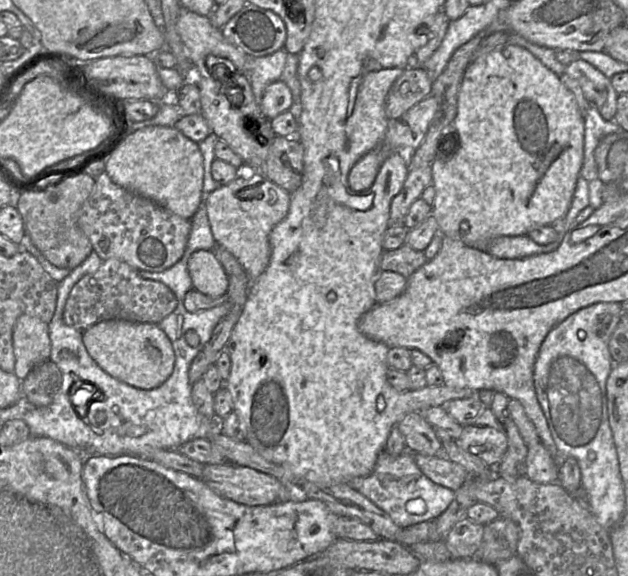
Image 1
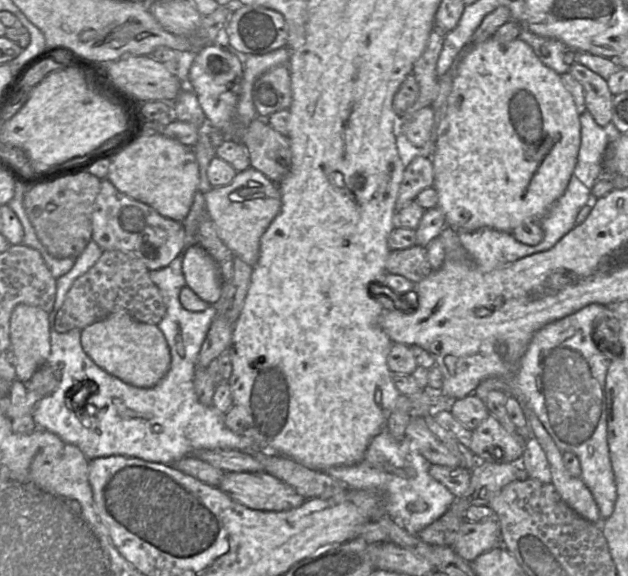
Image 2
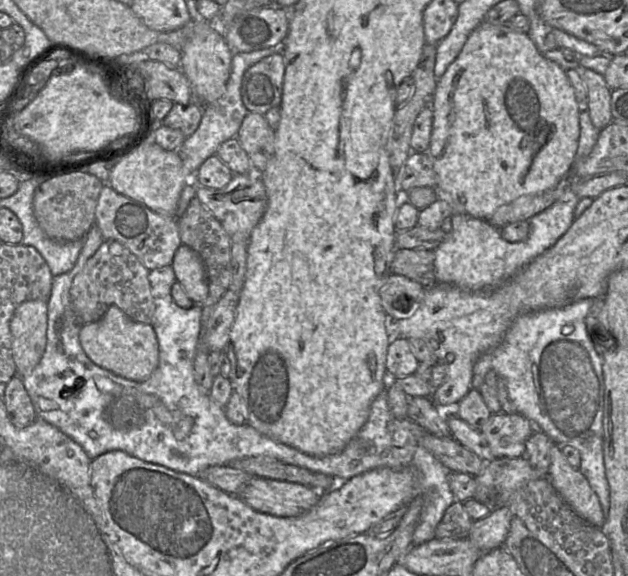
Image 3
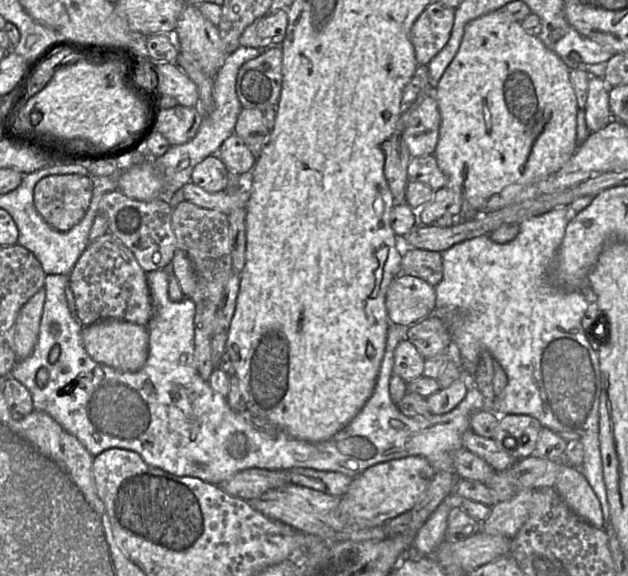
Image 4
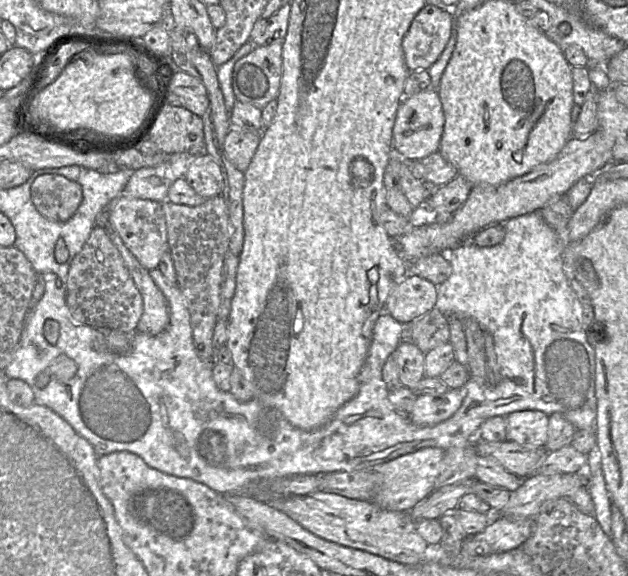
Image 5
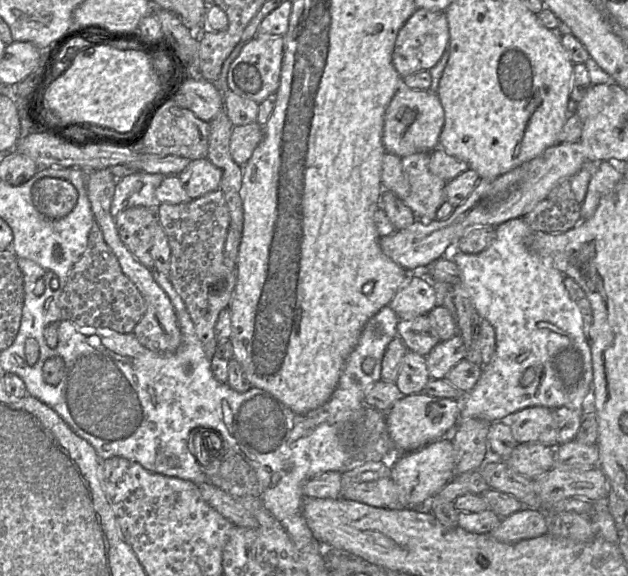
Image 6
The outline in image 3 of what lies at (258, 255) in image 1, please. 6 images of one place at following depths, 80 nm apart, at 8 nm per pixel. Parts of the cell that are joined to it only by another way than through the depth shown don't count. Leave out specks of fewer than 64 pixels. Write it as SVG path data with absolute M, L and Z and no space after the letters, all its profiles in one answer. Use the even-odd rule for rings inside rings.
M260 172L233 174L232 180L223 188L198 185L196 198L220 221L233 242L248 242L254 227L262 219L267 208L267 194Z

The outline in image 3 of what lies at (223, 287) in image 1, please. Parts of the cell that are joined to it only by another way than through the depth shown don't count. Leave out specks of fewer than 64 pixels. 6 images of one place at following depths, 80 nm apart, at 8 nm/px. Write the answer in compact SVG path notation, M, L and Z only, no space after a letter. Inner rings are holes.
M181 244L175 252L171 266L176 280L180 282L187 296L194 303L204 303L209 292L208 278L199 254L191 247Z

